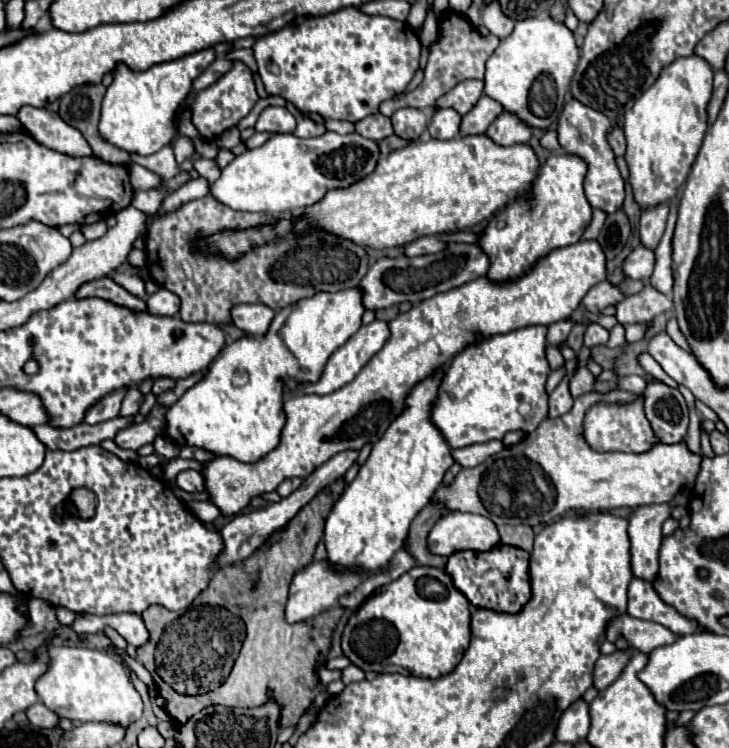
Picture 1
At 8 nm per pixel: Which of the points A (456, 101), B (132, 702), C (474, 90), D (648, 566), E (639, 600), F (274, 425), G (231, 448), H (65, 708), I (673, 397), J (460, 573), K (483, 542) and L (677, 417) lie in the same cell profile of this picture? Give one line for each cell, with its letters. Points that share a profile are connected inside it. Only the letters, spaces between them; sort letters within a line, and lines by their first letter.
A C
B H
D
E
F G
I L
J
K

